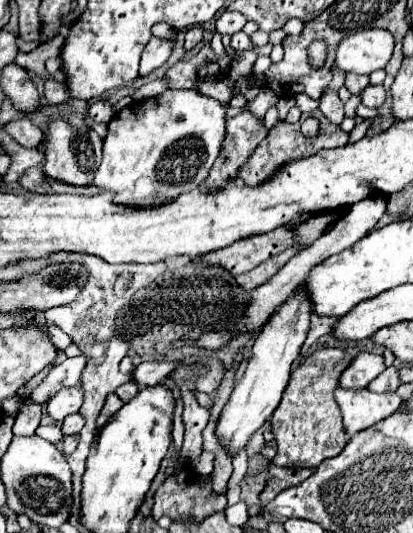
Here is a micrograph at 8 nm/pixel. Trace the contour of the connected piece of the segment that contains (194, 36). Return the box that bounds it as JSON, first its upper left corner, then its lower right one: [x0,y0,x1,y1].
[185,25,205,49]

